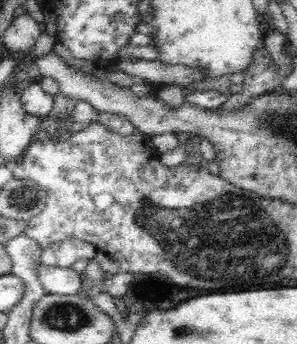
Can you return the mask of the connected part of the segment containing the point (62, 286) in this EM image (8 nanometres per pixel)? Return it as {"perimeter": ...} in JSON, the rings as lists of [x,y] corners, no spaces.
{"perimeter":[[[41,264],[38,278],[45,293],[54,295],[76,295],[82,289],[81,274],[72,268],[60,268]]]}

